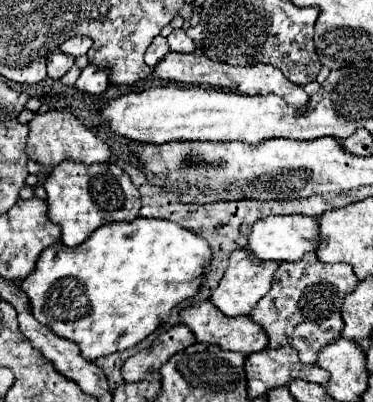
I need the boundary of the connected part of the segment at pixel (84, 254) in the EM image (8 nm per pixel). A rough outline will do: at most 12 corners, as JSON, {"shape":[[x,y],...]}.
{"shape":[[169,220],[41,252],[33,316],[85,360],[147,338],[209,272]]}

